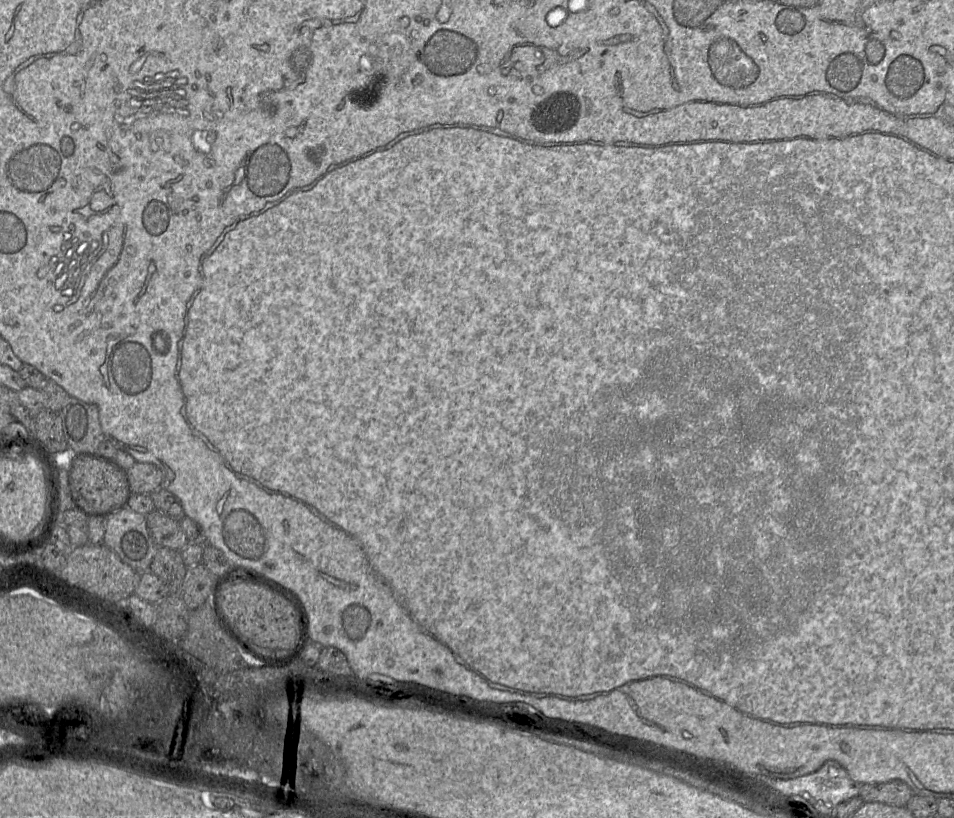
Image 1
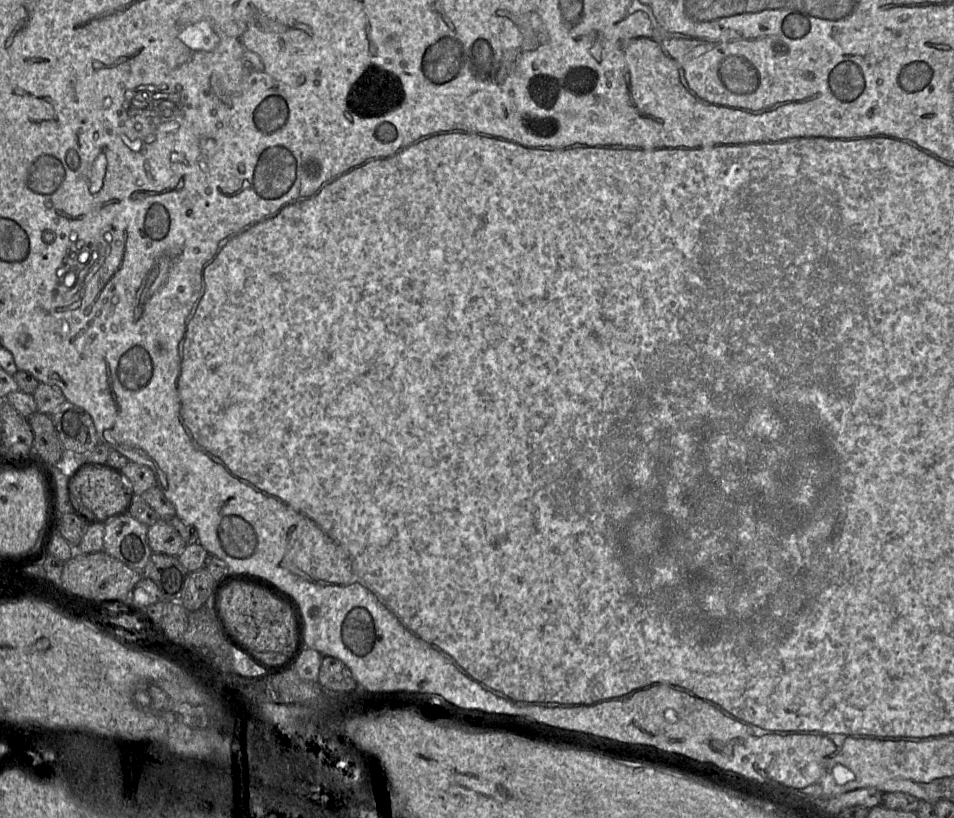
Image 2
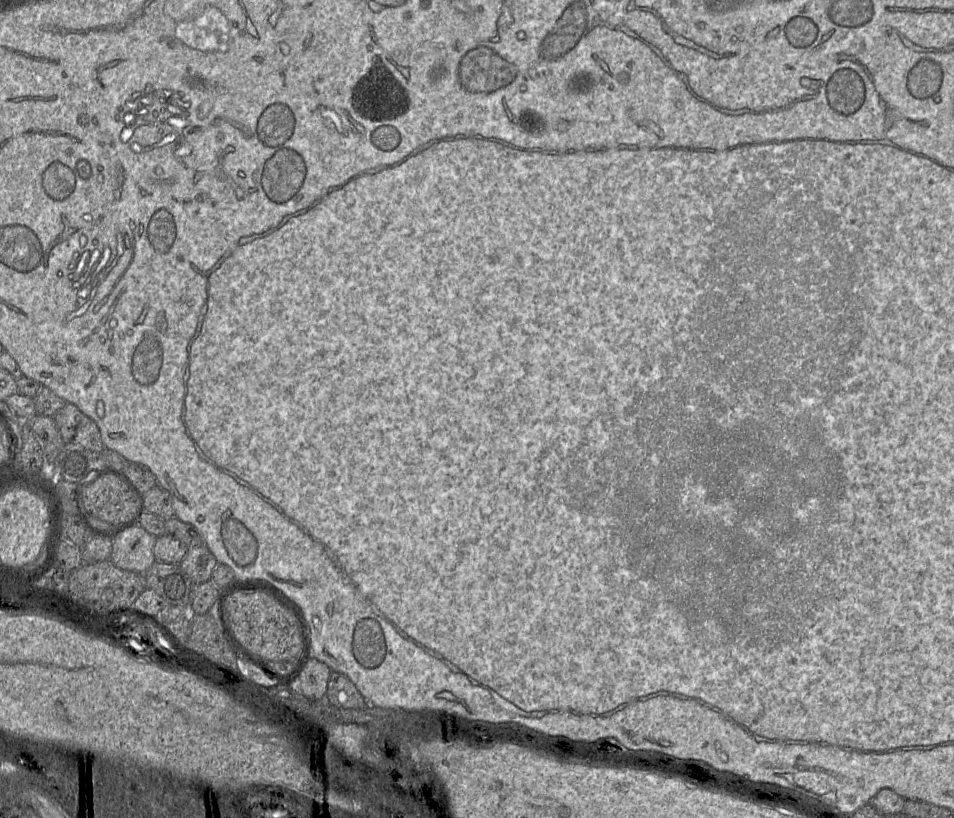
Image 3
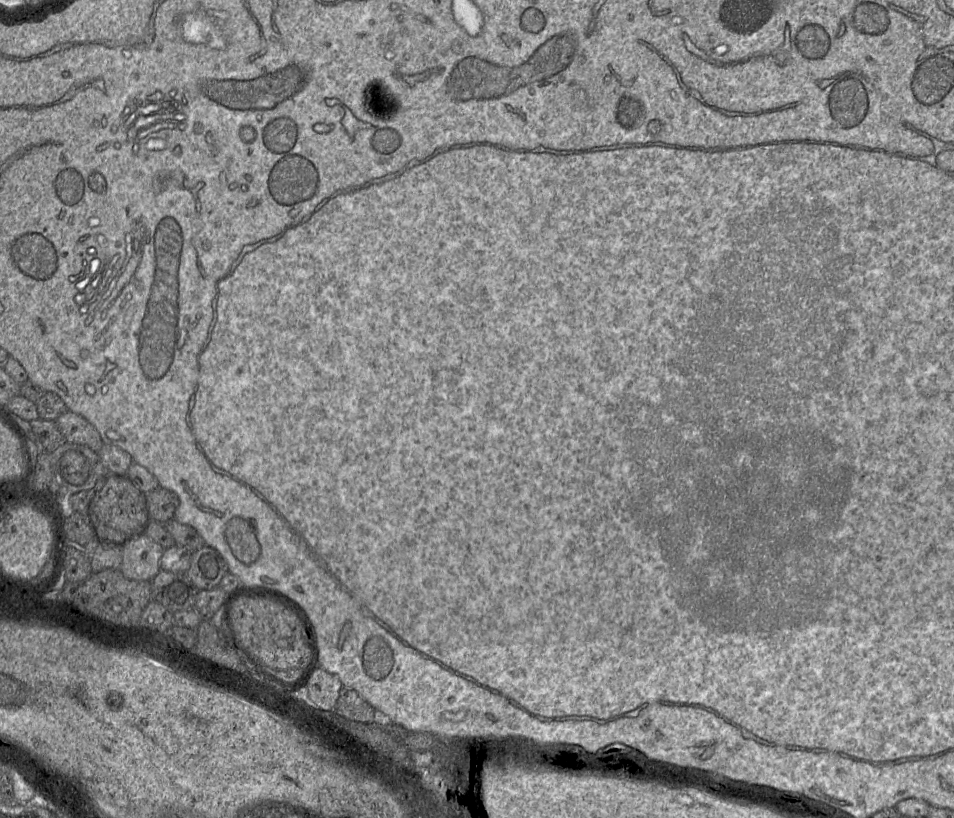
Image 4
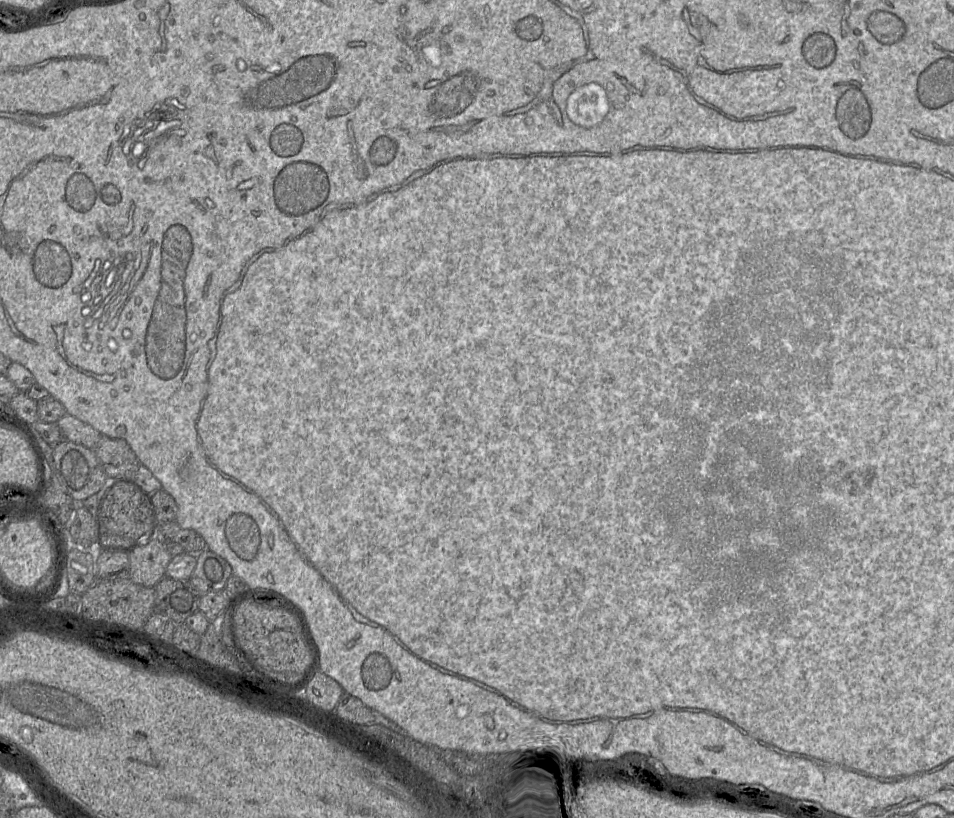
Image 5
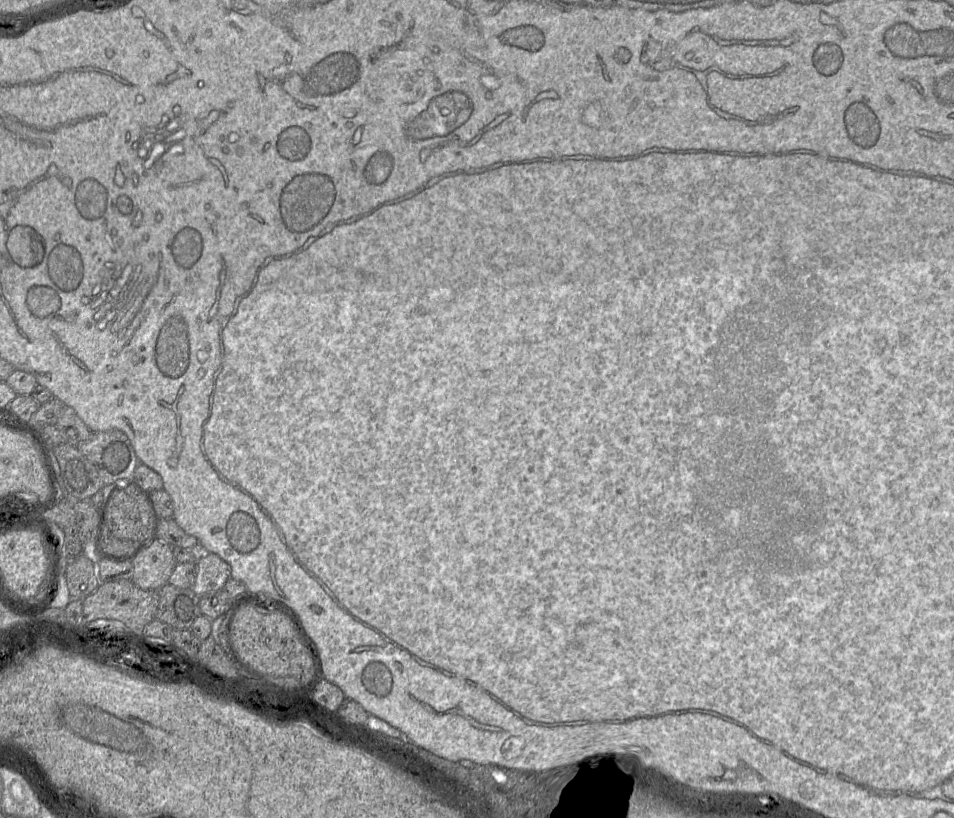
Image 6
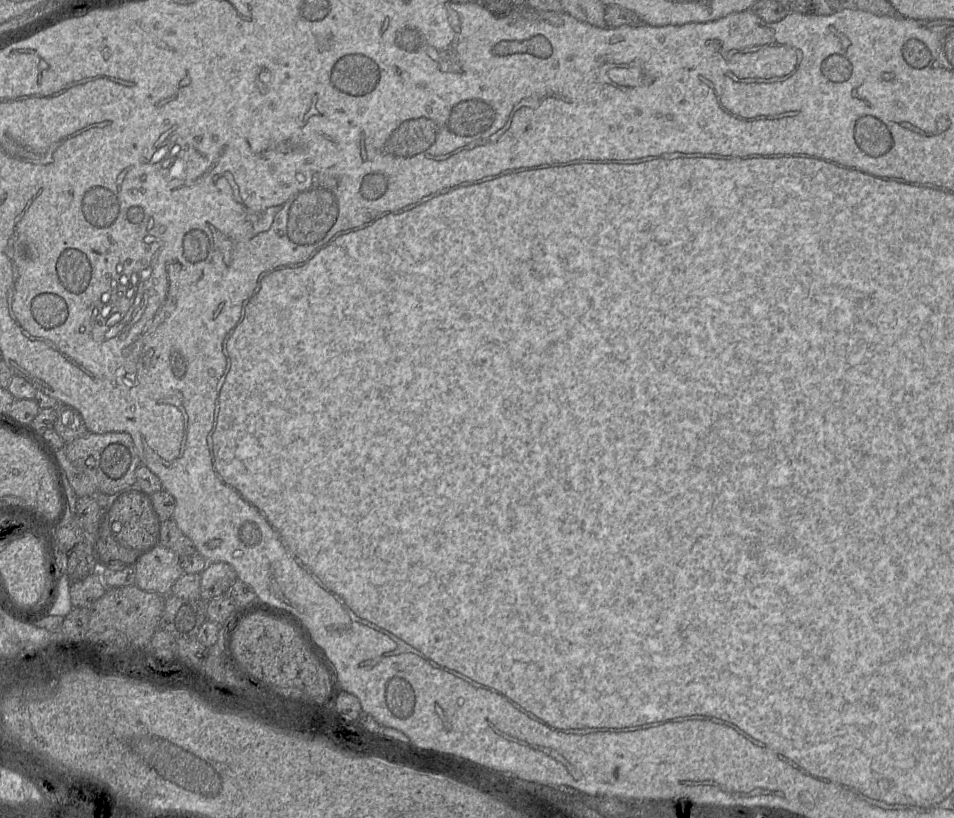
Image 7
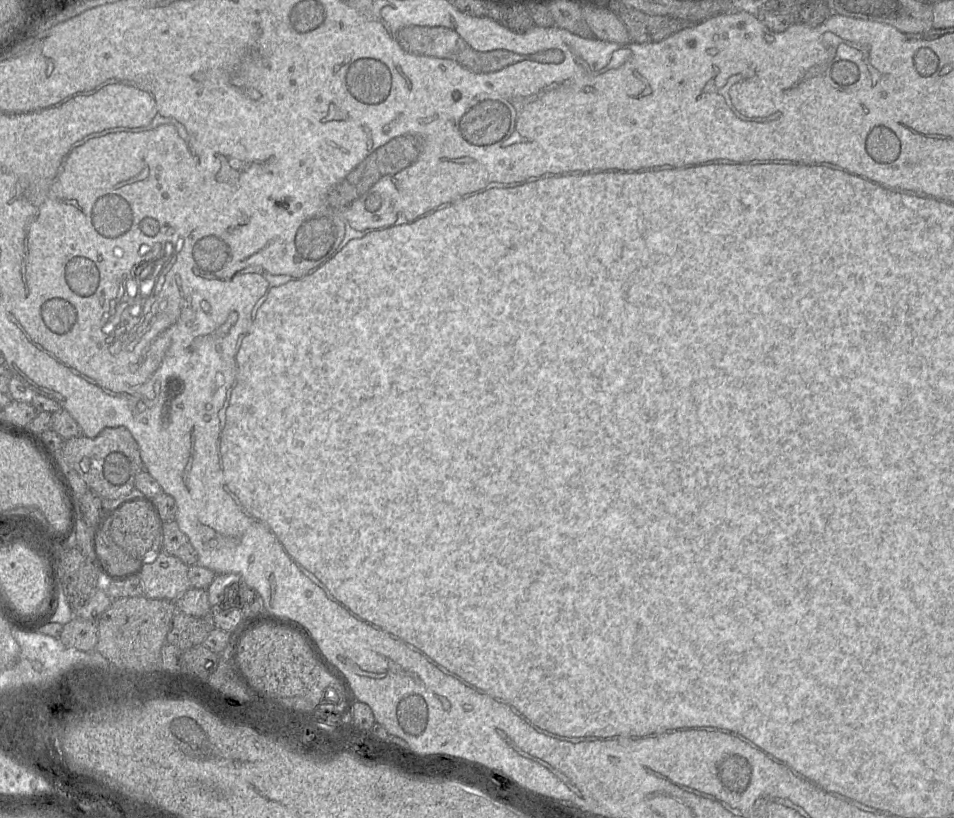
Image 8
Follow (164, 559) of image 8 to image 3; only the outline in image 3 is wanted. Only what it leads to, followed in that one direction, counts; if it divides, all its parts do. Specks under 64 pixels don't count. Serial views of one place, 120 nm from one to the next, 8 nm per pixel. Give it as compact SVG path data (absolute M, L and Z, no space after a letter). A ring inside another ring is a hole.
M138 523L113 538L110 561L117 567L138 573L147 572L156 561L156 536Z

